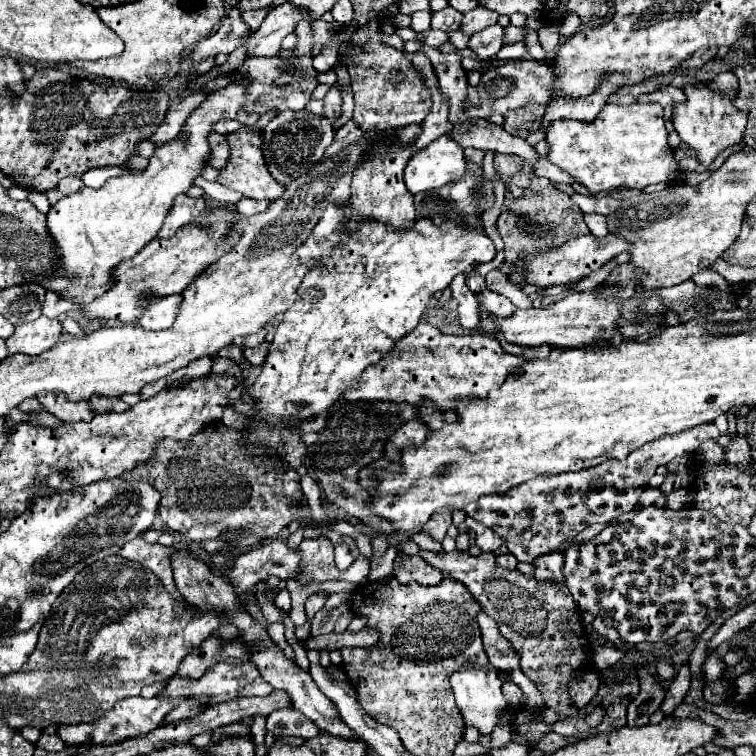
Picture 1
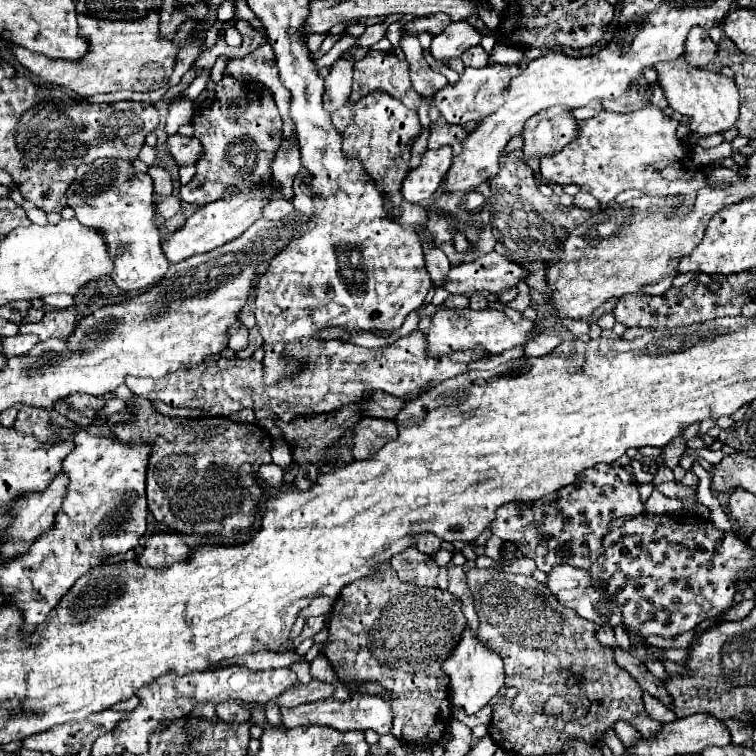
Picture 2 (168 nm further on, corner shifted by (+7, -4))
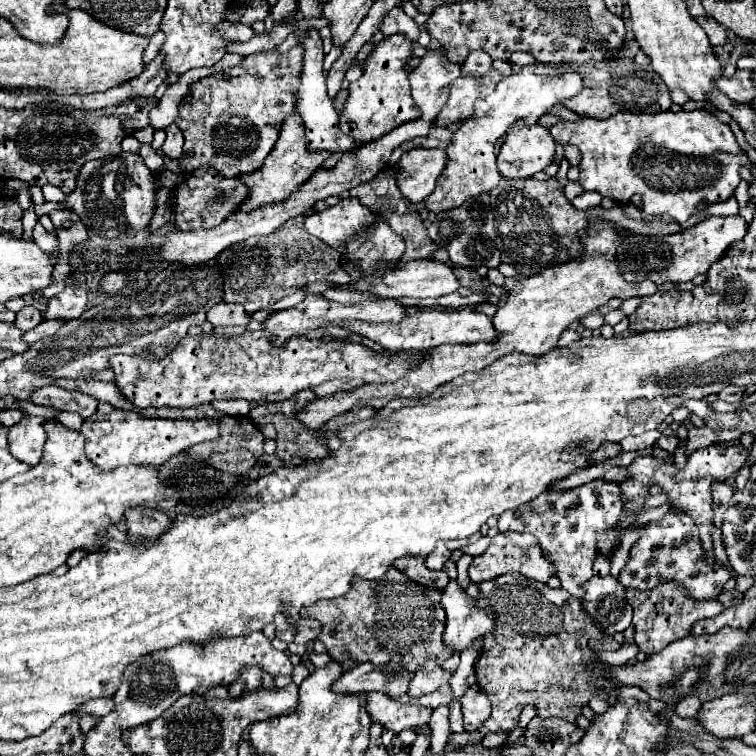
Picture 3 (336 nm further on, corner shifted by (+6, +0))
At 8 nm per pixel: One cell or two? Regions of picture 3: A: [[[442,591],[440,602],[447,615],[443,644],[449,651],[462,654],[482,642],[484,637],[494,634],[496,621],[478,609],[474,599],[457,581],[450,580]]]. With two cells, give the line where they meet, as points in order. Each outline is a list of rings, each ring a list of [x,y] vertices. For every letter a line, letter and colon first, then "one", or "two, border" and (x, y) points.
A: one

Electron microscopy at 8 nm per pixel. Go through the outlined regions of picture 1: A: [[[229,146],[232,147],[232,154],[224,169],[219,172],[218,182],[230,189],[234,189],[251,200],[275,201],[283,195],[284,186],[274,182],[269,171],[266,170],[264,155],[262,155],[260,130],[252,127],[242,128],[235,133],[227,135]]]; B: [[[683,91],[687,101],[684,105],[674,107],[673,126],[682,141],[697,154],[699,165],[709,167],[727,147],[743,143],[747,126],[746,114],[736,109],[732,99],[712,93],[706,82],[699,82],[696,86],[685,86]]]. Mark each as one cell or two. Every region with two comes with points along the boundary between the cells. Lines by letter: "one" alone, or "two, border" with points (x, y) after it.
A: one
B: one

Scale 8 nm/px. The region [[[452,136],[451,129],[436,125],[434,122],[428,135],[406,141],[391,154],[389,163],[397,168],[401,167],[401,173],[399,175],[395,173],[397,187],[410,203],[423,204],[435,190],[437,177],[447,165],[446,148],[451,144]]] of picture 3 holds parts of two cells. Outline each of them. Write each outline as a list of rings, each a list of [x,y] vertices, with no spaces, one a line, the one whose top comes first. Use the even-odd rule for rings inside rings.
[[[436,122],[432,123],[429,134],[424,137],[417,137],[416,139],[406,141],[399,148],[395,149],[389,158],[389,163],[392,166],[396,166],[400,157],[409,150],[416,148],[440,148],[446,149],[451,144],[453,133],[448,127],[442,127],[436,125]]]
[[[416,148],[400,157],[397,187],[410,203],[423,204],[435,190],[437,177],[447,165],[446,149]]]

